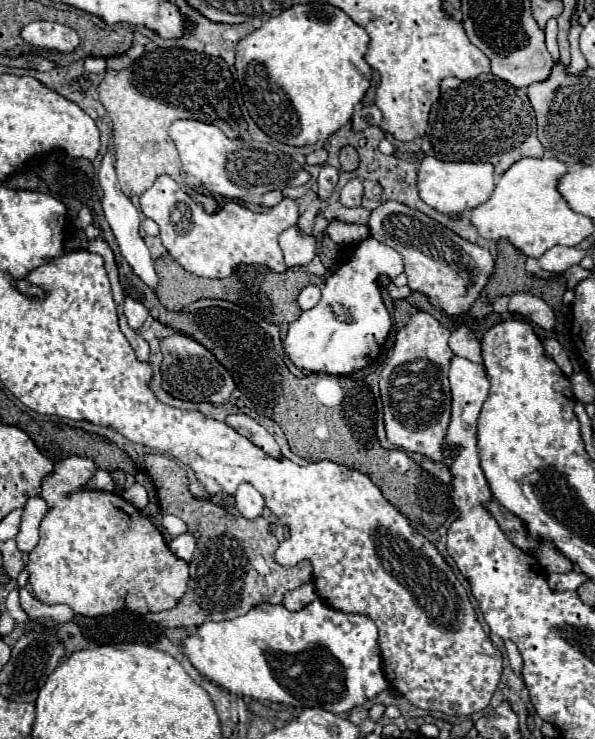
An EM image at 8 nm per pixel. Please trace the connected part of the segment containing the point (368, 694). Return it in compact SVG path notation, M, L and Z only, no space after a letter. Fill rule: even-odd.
M322 599L312 601L300 611L288 611L284 605L262 603L232 621L208 621L198 627L196 635L184 639L184 655L188 655L190 663L204 677L226 687L230 693L258 701L292 705L296 709L322 707L334 715L346 713L354 707L364 705L366 701L372 701L380 691L388 687L382 671L376 623L368 615L332 609Z

